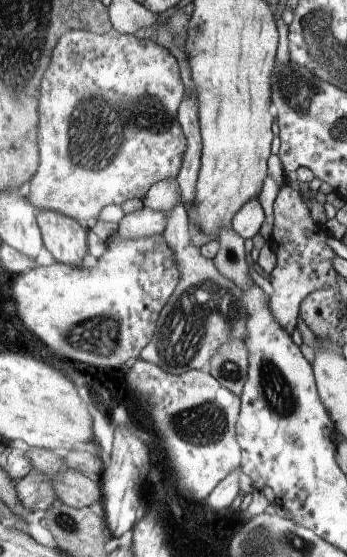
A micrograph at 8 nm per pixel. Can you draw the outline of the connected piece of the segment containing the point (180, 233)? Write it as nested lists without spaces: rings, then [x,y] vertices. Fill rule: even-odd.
[[[180,200],[176,210],[167,211],[166,216],[170,220],[168,220],[164,236],[168,246],[176,254],[176,262],[178,262],[182,278],[180,278],[180,284],[178,284],[173,296],[169,298],[168,304],[162,309],[160,320],[158,320],[157,333],[150,340],[150,344],[142,349],[140,357],[146,362],[162,366],[162,370],[170,371],[170,374],[184,374],[194,369],[208,370],[210,360],[212,360],[214,354],[217,354],[218,348],[222,344],[226,344],[234,338],[246,339],[246,316],[248,314],[246,314],[246,304],[244,304],[244,298],[242,298],[242,289],[232,280],[228,280],[226,276],[222,276],[213,259],[202,256],[200,248],[192,244],[193,232],[188,227],[188,211],[184,206],[184,200]]]

